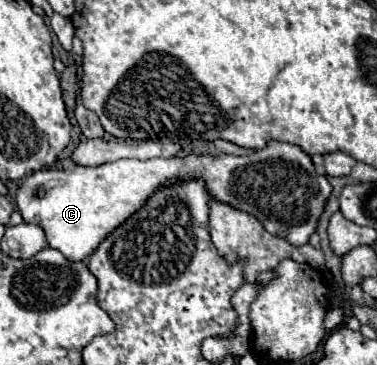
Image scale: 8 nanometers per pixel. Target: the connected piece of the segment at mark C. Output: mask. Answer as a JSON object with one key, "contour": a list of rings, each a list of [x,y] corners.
{"contour":[[[270,141],[264,149],[254,151],[246,157],[236,155],[188,155],[188,157],[172,157],[172,159],[118,159],[112,163],[104,163],[98,167],[82,167],[76,165],[74,169],[40,169],[30,173],[26,179],[22,179],[18,191],[16,191],[16,207],[22,213],[26,223],[34,223],[44,229],[48,247],[60,251],[66,255],[66,259],[84,261],[88,255],[94,253],[94,249],[100,245],[100,241],[114,231],[120,223],[124,223],[132,213],[136,213],[146,199],[160,187],[170,185],[188,177],[198,177],[206,181],[210,197],[228,203],[240,211],[252,213],[268,233],[286,239],[288,243],[300,247],[308,243],[308,237],[316,231],[318,217],[324,211],[324,203],[332,191],[332,185],[328,183],[326,175],[320,175],[310,159],[300,147],[294,147],[290,143],[278,143]]]}

